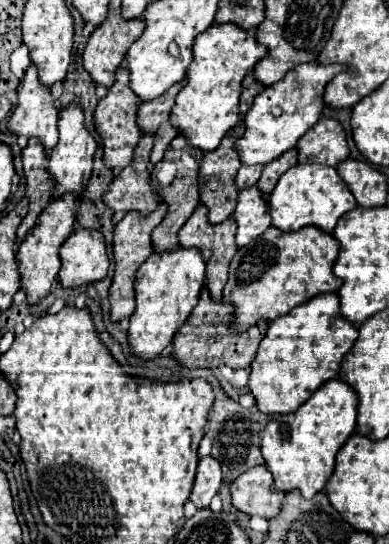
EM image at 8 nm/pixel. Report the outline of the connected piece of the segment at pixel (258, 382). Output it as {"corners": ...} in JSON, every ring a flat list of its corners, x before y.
{"corners":[[324,294,292,308,292,312,268,324,248,378,248,388,262,414,290,414,324,382,338,378,340,360,358,336,358,328,340,320,338,310,340,300,336,300,336,294]]}

